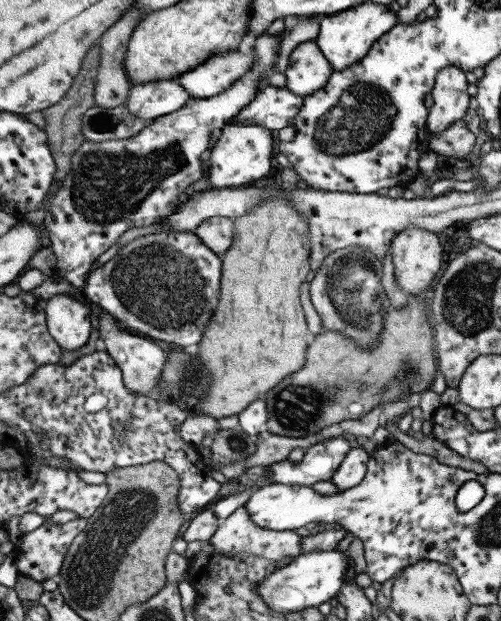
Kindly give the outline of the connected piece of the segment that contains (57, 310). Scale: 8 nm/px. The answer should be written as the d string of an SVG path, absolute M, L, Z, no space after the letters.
M57 294L48 299L45 306L45 321L47 322L50 336L61 348L66 348L69 351L78 350L90 340L90 332L92 332L90 310L83 303L81 296L77 299L72 299L68 295Z

